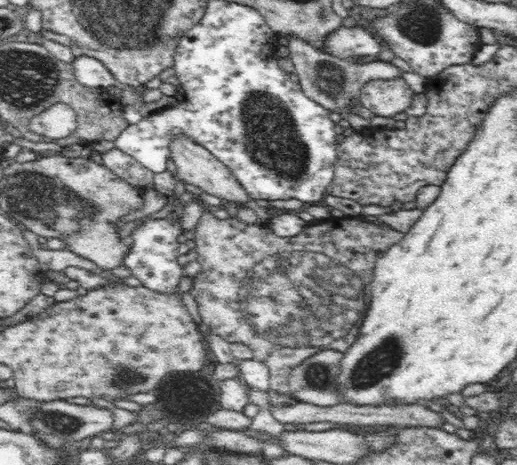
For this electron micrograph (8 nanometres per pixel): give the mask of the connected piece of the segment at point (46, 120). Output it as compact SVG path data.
M54 104L37 114L28 128L32 133L48 138L66 138L76 130L76 112L63 104Z

